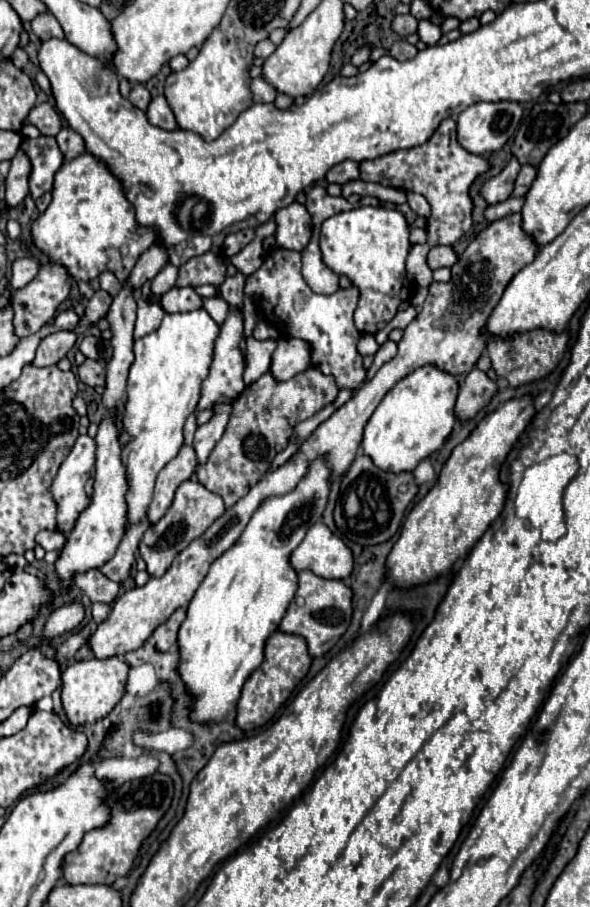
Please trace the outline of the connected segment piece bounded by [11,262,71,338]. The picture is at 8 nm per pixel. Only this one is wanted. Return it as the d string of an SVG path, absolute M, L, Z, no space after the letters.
M47 262L41 266L39 274L23 288L19 288L11 300L13 308L15 308L15 332L17 336L29 336L29 334L35 334L41 326L45 326L53 316L55 316L55 310L59 308L61 302L67 300L69 292L71 292L71 286L69 286L69 270L57 262Z

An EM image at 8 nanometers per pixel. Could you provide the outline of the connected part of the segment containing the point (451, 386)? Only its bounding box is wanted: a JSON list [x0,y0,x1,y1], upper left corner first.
[361,364,459,472]

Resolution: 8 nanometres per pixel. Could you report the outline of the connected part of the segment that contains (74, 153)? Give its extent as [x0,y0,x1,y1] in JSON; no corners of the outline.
[57,126,85,160]

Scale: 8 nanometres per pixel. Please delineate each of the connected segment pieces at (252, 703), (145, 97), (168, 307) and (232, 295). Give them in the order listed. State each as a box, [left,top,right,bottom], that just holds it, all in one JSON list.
[[235,632,313,730],[129,84,151,112],[159,288,201,312],[219,272,245,312]]

